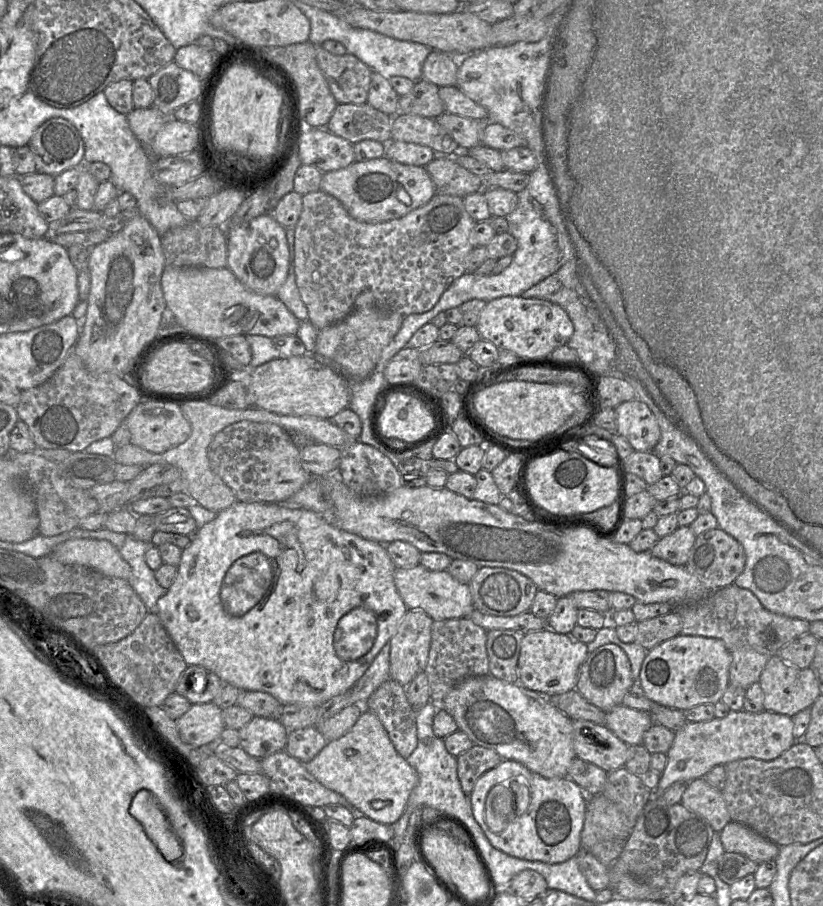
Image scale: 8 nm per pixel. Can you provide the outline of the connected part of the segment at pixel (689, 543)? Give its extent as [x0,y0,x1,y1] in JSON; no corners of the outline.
[650,526,696,566]

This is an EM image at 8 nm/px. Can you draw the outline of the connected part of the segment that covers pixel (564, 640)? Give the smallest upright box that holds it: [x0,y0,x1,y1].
[518,628,588,696]

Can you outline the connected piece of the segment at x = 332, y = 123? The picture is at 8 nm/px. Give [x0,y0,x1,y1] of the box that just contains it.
[327,103,393,144]

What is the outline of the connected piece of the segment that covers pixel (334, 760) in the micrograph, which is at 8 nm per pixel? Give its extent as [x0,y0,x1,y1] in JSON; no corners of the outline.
[303,709,418,825]

